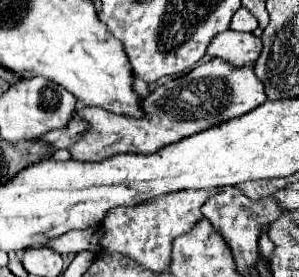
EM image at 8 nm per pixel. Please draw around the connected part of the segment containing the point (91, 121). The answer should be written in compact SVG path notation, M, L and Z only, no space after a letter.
M212 59L198 65L188 75L166 81L154 89L144 101L144 117L132 119L114 115L100 107L84 107L76 113L88 123L86 133L72 147L68 147L74 161L102 161L118 153L156 153L164 145L176 143L188 135L220 125L228 119L240 117L266 101L264 87L254 75L252 67L230 67L222 59Z

